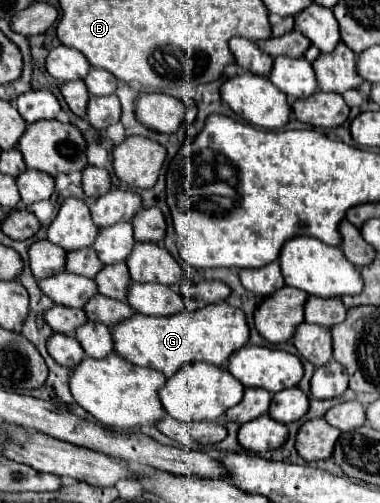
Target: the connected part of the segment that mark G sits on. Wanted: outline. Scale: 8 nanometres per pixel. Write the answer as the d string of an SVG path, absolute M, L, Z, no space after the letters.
M224 301L194 311L186 309L166 317L146 317L134 313L132 317L116 323L110 333L114 339L114 351L118 355L138 367L156 369L166 377L172 377L182 365L190 361L206 361L222 367L226 365L230 353L246 345L250 337L244 311L230 307Z

